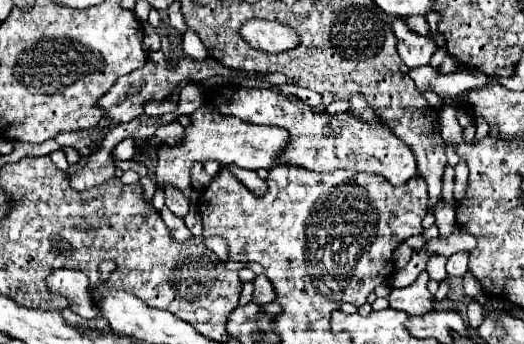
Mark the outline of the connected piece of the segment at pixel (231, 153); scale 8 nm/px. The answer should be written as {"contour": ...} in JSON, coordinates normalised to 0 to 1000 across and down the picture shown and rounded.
{"contour":[[[384,305],[365,334],[365,363],[353,375],[349,416],[338,427],[303,422],[303,462],[300,462],[300,549],[315,549],[315,538],[338,544],[363,602],[374,590],[365,578],[365,480],[372,468],[418,468],[422,480],[448,474],[464,491],[517,491],[532,480],[532,451],[548,433],[555,392],[529,363],[483,363],[464,358],[460,346],[448,346],[441,334],[418,334],[403,305]]]}

